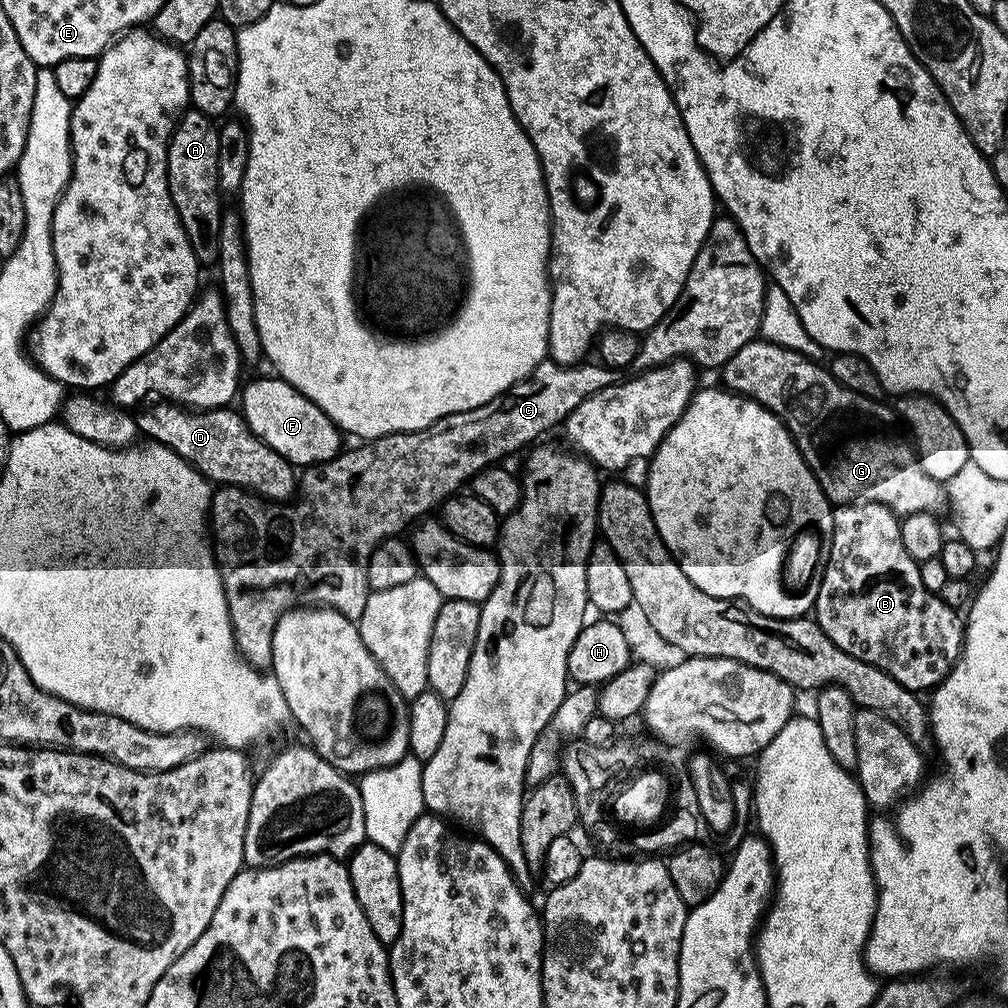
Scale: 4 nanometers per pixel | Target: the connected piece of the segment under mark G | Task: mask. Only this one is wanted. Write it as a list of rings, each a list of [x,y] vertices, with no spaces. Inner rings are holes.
[[[757,338],[742,346],[734,358],[724,363],[722,375],[722,384],[727,391],[758,401],[787,426],[806,466],[820,483],[824,497],[833,505],[881,504],[901,518],[919,512],[939,513],[940,507],[945,507],[945,485],[926,474],[915,443],[902,427],[897,413],[880,400],[871,400],[862,394],[854,394],[854,390],[843,388],[823,363]]]

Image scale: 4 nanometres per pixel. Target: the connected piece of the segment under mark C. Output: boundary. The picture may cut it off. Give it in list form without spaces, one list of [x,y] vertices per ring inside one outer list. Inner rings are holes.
[[[545,358],[538,366],[534,366],[534,370],[529,376],[522,378],[514,386],[510,386],[498,398],[494,398],[474,410],[459,412],[458,414],[446,414],[442,418],[438,418],[438,422],[434,422],[422,430],[395,432],[389,436],[379,436],[376,440],[361,443],[359,445],[361,448],[352,448],[349,452],[348,449],[341,451],[335,460],[328,460],[324,464],[313,464],[305,467],[298,480],[298,491],[295,493],[294,502],[269,502],[264,497],[258,496],[255,492],[246,488],[217,487],[212,494],[212,506],[210,509],[210,543],[214,549],[216,563],[220,566],[220,577],[222,578],[222,586],[224,587],[226,602],[228,603],[232,633],[236,639],[236,648],[240,651],[240,655],[256,668],[261,670],[267,669],[272,663],[272,631],[274,626],[278,622],[278,618],[292,608],[301,606],[333,608],[335,612],[340,612],[348,620],[353,622],[359,621],[362,610],[366,610],[366,598],[370,591],[368,586],[370,554],[374,554],[377,546],[383,540],[399,537],[403,533],[400,531],[408,523],[411,525],[413,522],[427,517],[431,513],[428,512],[431,508],[439,509],[449,496],[461,491],[460,484],[467,485],[472,477],[477,476],[483,468],[499,465],[503,461],[500,460],[503,456],[508,456],[511,452],[518,451],[519,448],[525,447],[524,449],[527,449],[529,446],[535,445],[539,441],[536,439],[539,436],[546,435],[555,424],[556,427],[563,425],[564,419],[575,408],[582,406],[582,402],[586,402],[586,398],[590,398],[590,394],[598,394],[598,390],[606,390],[606,386],[616,383],[618,376],[613,369],[606,368],[599,362],[588,363],[581,362],[567,365],[560,364],[557,360],[551,358]]]

